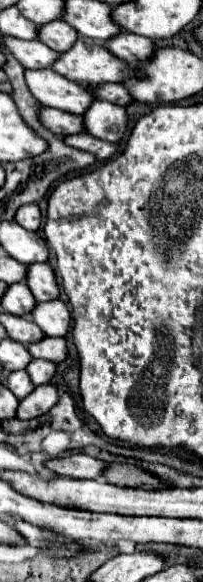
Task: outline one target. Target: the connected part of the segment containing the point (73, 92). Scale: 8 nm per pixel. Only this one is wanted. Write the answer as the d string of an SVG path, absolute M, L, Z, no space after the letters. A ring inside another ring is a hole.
M27 69L25 79L31 93L45 107L55 107L61 111L83 115L95 101L93 87L61 77L53 69L39 69L39 71Z

